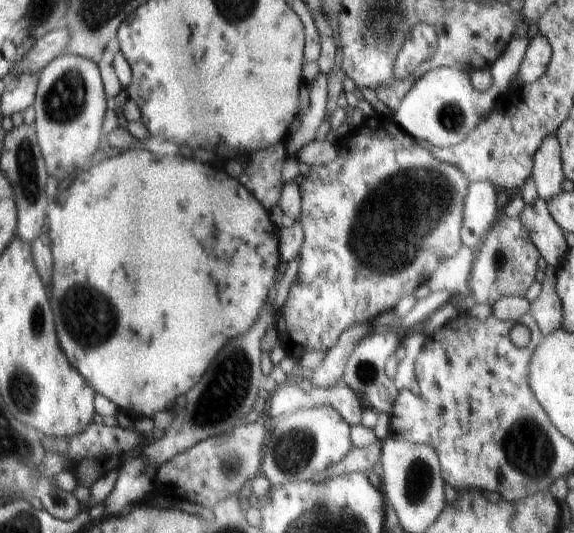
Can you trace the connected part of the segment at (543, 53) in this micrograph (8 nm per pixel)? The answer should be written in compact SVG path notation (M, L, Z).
M537 34L526 48L517 77L524 84L534 83L538 78L545 74L547 65L551 60L552 48L547 38Z

